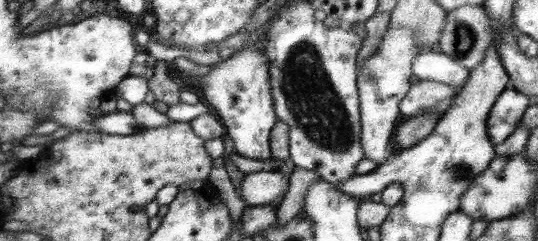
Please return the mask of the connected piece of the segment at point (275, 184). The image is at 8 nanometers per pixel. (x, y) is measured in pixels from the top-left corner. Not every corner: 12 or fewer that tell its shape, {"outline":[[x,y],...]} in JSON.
{"outline":[[279,171],[244,174],[244,203],[267,206],[286,192]]}

